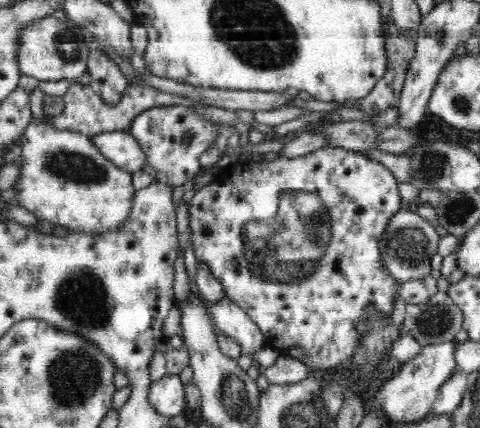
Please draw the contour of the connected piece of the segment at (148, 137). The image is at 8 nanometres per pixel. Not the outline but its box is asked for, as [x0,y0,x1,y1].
[127,105,221,187]

